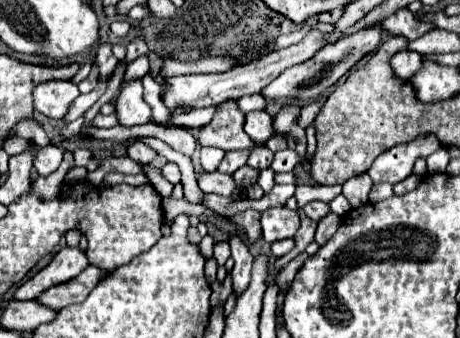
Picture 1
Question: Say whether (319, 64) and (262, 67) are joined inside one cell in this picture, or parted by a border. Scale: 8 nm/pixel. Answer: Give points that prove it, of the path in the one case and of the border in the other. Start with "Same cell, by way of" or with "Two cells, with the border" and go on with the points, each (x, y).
Two cells, with the border (259, 94), (284, 69), (307, 61), (311, 56), (315, 55), (315, 52), (319, 51), (319, 48), (335, 43), (341, 37)

